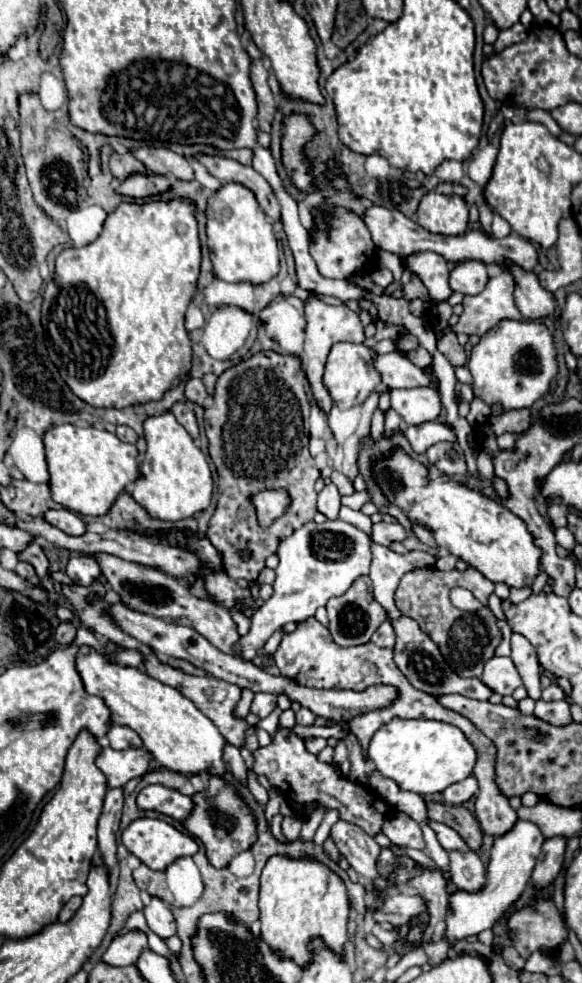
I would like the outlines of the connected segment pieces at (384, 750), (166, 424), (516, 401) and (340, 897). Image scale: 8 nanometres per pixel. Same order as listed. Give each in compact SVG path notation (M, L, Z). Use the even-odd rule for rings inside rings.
M392 718L372 736L368 744L368 760L376 764L376 770L382 776L392 778L400 786L400 790L424 796L442 792L452 782L464 780L468 774L472 774L472 768L476 764L476 750L452 724L424 718Z
M168 410L144 420L146 458L140 462L140 476L132 484L132 498L142 504L154 518L176 522L194 516L210 506L212 498L212 474L200 448L190 434L180 426L174 414Z
M500 320L484 336L480 336L476 346L472 346L466 368L474 378L474 396L482 398L488 406L500 404L506 412L530 408L550 390L550 384L558 374L554 336L542 322Z
M274 854L268 858L260 876L260 924L262 938L272 948L280 950L282 956L306 966L306 962L312 958L308 946L314 936L324 938L330 950L342 954L344 944L348 942L348 908L350 900L342 878L322 862L310 856L288 858Z

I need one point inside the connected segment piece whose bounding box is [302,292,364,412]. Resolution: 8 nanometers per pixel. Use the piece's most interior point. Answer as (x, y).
(325, 325)

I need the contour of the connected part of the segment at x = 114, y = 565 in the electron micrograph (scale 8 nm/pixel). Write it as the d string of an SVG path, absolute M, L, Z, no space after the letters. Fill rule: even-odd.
M96 554L94 558L100 562L100 568L112 590L116 590L122 596L122 602L128 608L144 614L152 614L156 618L186 616L192 622L192 628L200 632L212 646L216 646L226 654L232 654L232 646L238 642L240 636L238 636L236 622L232 620L230 612L224 606L218 606L210 600L198 600L188 592L188 588L178 578L162 570L154 570L150 566L144 568L142 564L134 564L134 562L124 562L122 558L112 558L112 554Z

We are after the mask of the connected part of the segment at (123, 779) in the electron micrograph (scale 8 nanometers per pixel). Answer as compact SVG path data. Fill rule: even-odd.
M104 748L98 756L96 764L108 778L108 786L124 786L128 780L144 776L150 770L152 754L144 748L128 748L128 750L112 750Z

